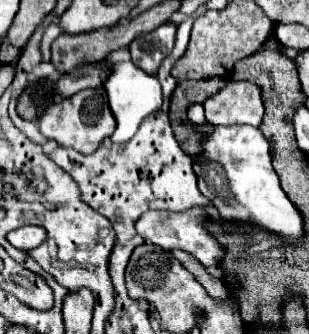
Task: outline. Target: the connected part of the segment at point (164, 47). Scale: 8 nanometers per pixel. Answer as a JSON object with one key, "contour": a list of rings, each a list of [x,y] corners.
{"contour":[[[168,21],[162,27],[154,29],[152,33],[138,37],[130,45],[134,65],[144,69],[146,73],[156,73],[160,67],[160,61],[172,51],[174,35],[176,35],[176,25]]]}

